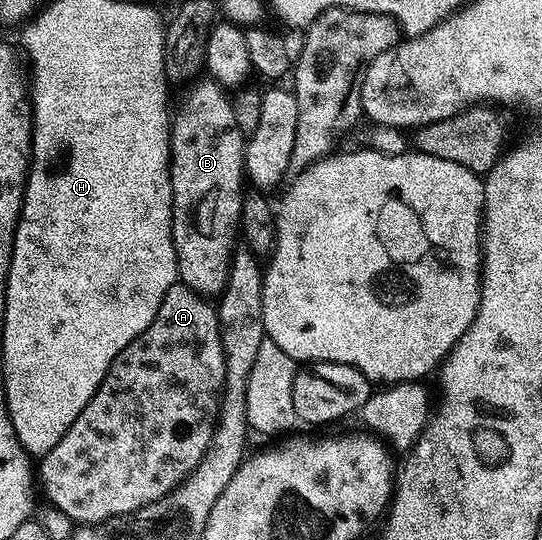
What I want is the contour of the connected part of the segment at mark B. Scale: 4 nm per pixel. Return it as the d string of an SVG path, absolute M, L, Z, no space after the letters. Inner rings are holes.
M210 79L203 80L184 99L179 114L176 112L171 122L171 230L177 251L179 281L188 285L193 292L215 299L227 285L231 258L237 249L235 241L237 245L241 199L245 188L245 134L233 119L231 97L223 94L226 93L224 86Z

